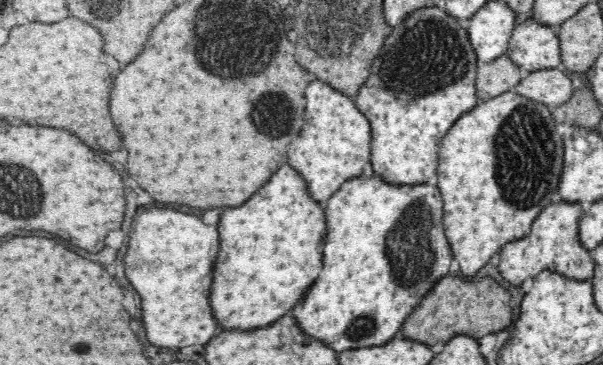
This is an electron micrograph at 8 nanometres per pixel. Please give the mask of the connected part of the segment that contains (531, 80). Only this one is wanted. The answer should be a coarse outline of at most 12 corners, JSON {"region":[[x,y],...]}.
{"region":[[558,66],[530,71],[514,89],[554,108],[574,78]]}

